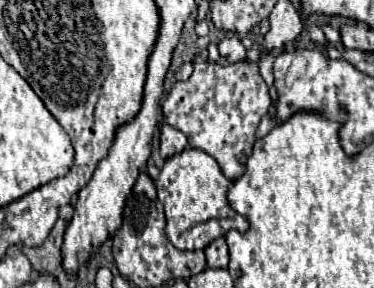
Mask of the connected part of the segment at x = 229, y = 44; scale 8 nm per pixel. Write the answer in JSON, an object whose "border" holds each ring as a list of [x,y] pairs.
{"border":[[[236,35],[226,36],[218,46],[219,53],[228,62],[240,62],[246,58],[247,50],[242,46],[240,38]]]}

